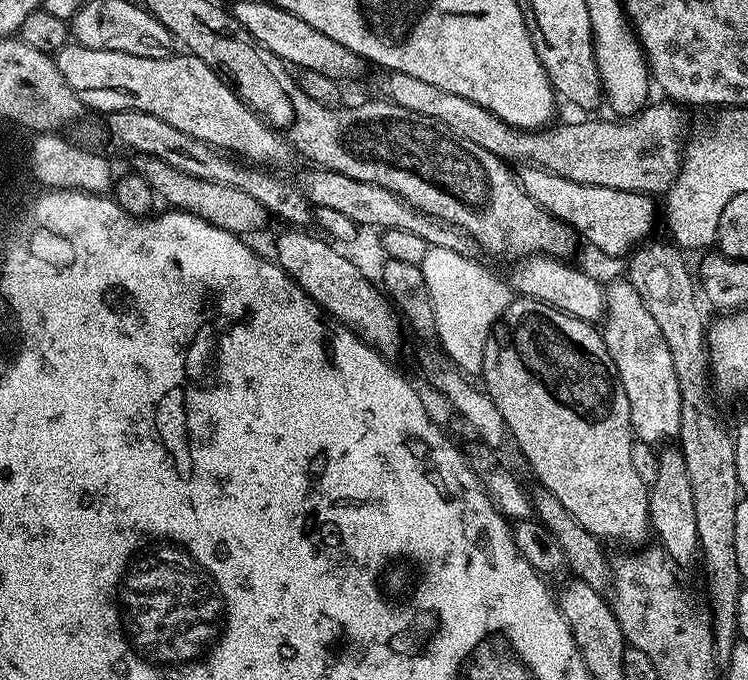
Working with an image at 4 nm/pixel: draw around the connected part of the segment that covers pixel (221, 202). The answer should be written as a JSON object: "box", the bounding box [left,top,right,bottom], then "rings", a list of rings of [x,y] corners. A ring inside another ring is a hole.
{"box":[134,155,270,234],"rings":[[[137,155],[135,160],[134,171],[149,183],[161,201],[164,199],[168,203],[165,205],[173,209],[189,212],[214,226],[237,234],[256,232],[270,222],[269,212],[262,206],[262,202],[250,198],[250,194],[243,190],[234,190],[234,186],[222,186],[222,182],[210,182],[206,178],[194,178],[194,174],[186,174],[186,170],[174,170],[170,162],[162,162],[153,156]]]}

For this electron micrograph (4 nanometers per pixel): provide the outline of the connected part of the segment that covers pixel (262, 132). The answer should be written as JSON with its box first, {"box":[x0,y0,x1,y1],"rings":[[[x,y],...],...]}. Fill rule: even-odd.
{"box":[54,42,294,166],"rings":[[[68,42],[55,53],[54,59],[62,78],[66,78],[85,109],[97,108],[101,114],[126,110],[154,114],[154,118],[162,118],[174,130],[182,130],[182,134],[211,144],[241,161],[256,166],[290,163],[294,149],[283,135],[260,119],[219,72],[197,56],[183,55],[146,58],[117,50],[87,49]]]}

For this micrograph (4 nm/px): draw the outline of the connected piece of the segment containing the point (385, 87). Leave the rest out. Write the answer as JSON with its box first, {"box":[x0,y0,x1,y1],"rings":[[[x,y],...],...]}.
{"box":[376,71,685,194],"rings":[[[385,71],[377,78],[376,88],[380,91],[377,93],[389,104],[397,104],[414,114],[434,118],[460,139],[474,142],[482,146],[482,150],[490,150],[490,154],[506,162],[521,160],[521,165],[544,168],[562,178],[590,186],[664,194],[675,182],[684,159],[685,109],[672,102],[649,103],[643,111],[623,122],[612,118],[580,120],[577,124],[560,124],[557,128],[549,127],[547,130],[525,130],[512,128],[476,102],[470,102],[470,98],[443,92],[438,90],[438,86],[430,86],[430,82],[410,78],[410,74]]]}

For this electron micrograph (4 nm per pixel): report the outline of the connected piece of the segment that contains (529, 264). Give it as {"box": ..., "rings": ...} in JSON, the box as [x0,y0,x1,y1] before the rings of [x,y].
{"box":[506,254,605,322],"rings":[[[547,254],[529,256],[523,262],[511,265],[512,273],[506,276],[508,287],[517,297],[537,300],[552,308],[562,310],[579,320],[596,322],[604,315],[605,289],[592,276],[571,268],[568,262]]]}

